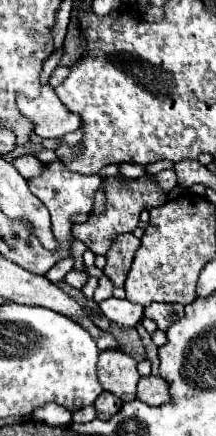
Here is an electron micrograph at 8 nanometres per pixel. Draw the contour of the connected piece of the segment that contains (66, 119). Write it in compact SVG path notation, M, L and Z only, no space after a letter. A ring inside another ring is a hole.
M43 85L41 95L35 99L27 99L23 95L17 97L19 111L35 123L35 133L43 139L61 137L65 133L75 131L81 125L77 113L65 109L61 99L57 97L51 85Z

